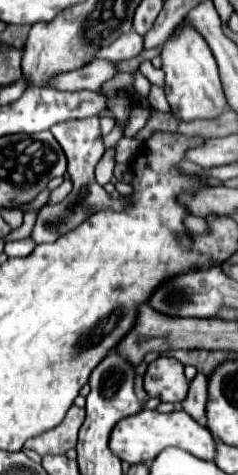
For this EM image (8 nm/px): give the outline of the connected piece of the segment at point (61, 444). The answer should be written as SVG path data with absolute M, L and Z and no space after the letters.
M71 405L65 419L57 427L49 429L45 435L29 439L25 443L25 449L33 449L41 457L45 457L45 455L65 455L69 449L76 446L79 427L81 427L83 419L85 419L85 409Z

